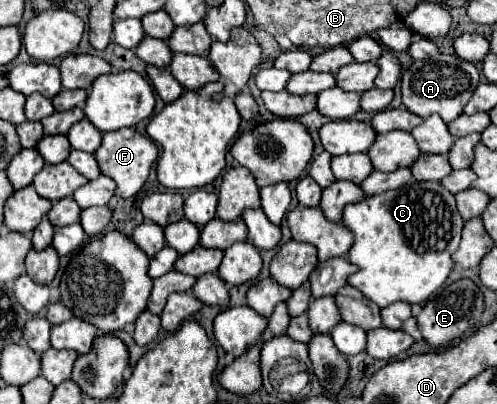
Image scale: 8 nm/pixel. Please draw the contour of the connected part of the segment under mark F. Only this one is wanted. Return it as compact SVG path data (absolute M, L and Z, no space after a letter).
M132 128L106 132L102 138L102 146L96 150L96 160L100 164L102 174L110 176L118 186L116 188L118 198L130 198L140 192L156 158L158 158L158 146L148 136L142 136Z

